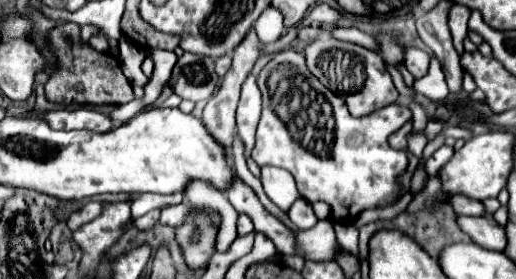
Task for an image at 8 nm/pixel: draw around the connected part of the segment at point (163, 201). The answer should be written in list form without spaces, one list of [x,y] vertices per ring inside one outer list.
[[[145,193],[145,195],[139,195],[133,205],[131,205],[131,215],[133,219],[145,215],[147,211],[151,209],[163,209],[163,207],[169,207],[169,205],[179,205],[183,201],[183,195],[181,193],[173,193],[173,195],[153,195],[153,193]]]

